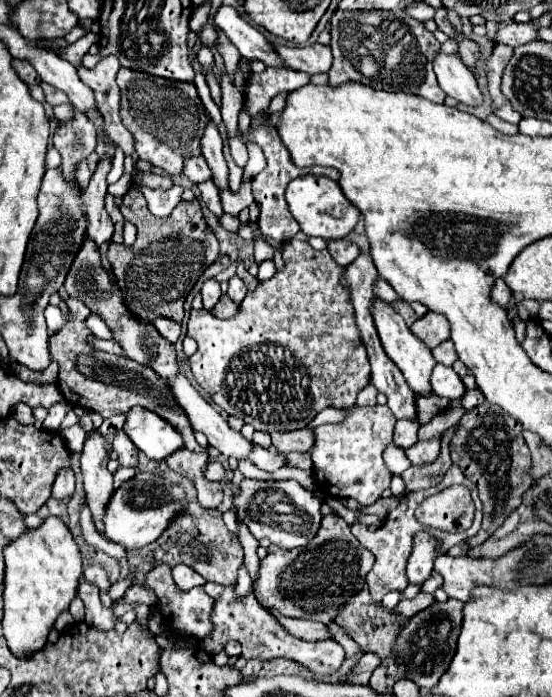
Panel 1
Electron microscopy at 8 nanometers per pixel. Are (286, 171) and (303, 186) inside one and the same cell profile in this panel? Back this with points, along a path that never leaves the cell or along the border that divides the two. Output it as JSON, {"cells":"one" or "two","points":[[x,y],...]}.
{"cells":"two","points":[[301,230],[298,222],[290,213],[285,198],[285,192],[290,181],[306,175],[317,175],[326,176],[340,182]]}

